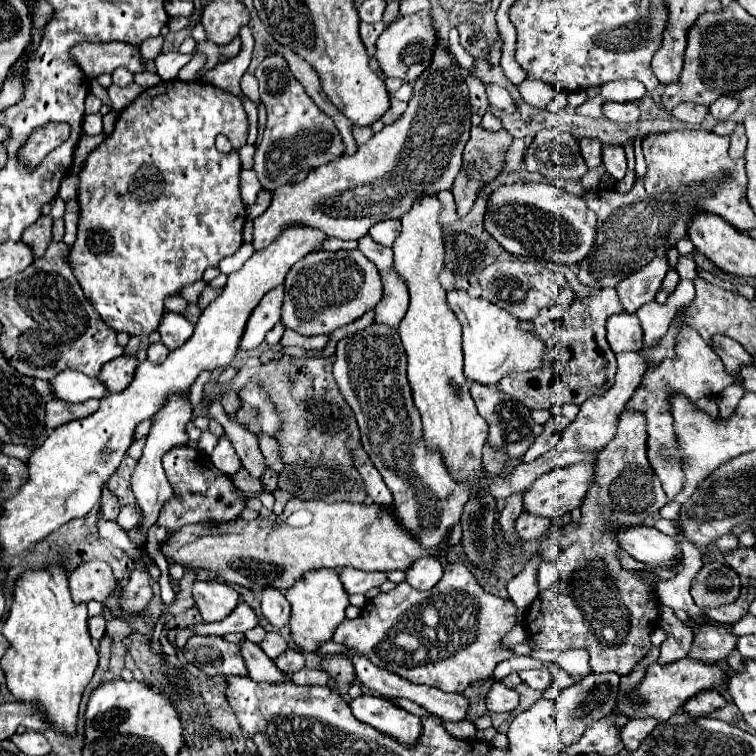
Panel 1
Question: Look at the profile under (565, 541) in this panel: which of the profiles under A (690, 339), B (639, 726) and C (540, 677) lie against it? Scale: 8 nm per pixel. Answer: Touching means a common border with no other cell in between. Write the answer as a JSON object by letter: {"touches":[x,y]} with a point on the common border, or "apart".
{"A":{"touches":[647,450]},"B":"apart","C":"apart"}

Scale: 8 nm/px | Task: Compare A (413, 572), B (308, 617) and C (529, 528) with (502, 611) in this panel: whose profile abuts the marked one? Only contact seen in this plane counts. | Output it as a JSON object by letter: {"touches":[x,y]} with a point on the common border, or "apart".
{"A":{"touches":[427,589]},"B":{"touches":[335,628]},"C":"apart"}

